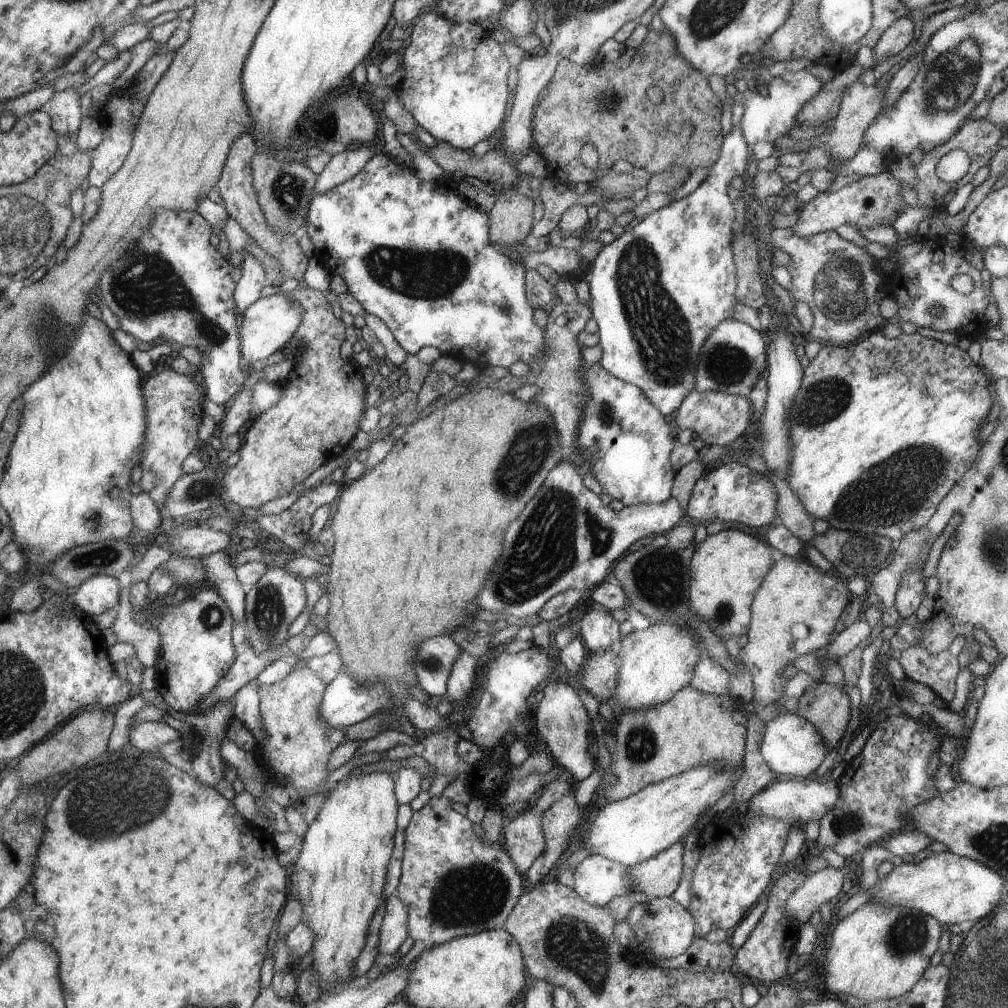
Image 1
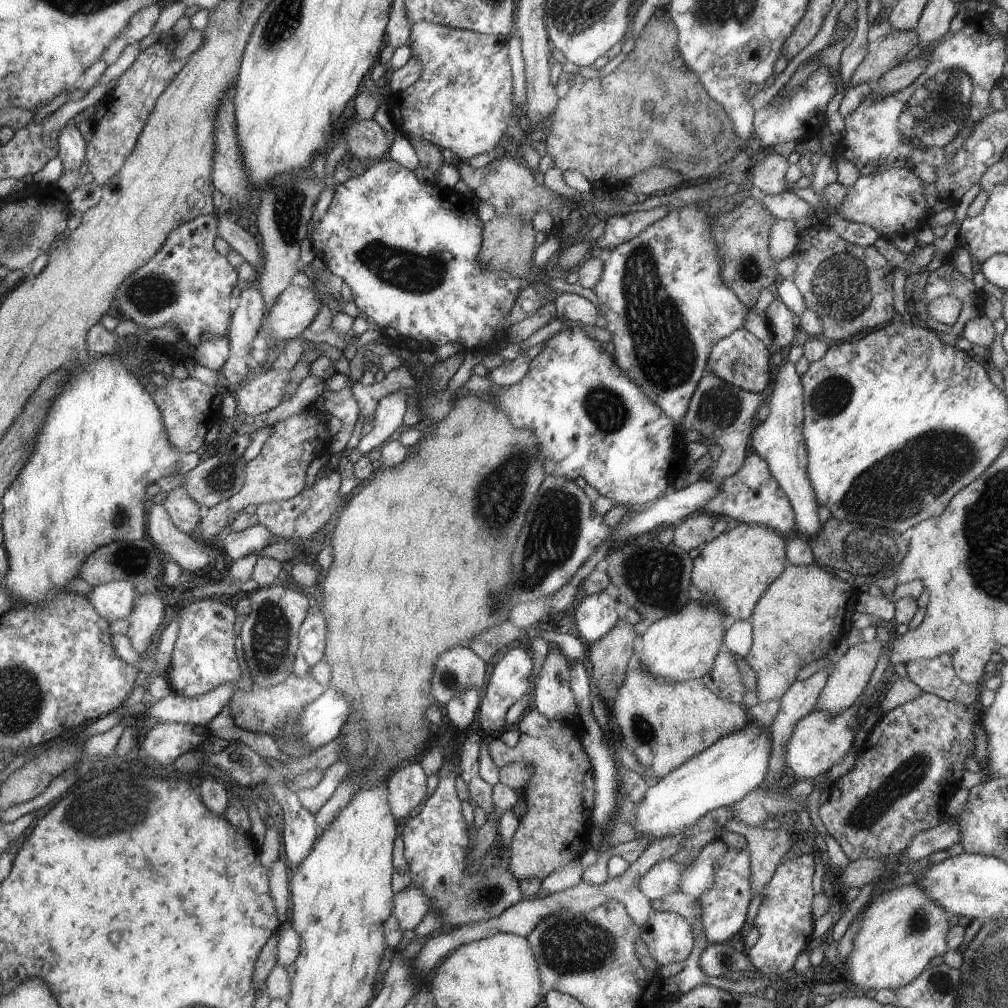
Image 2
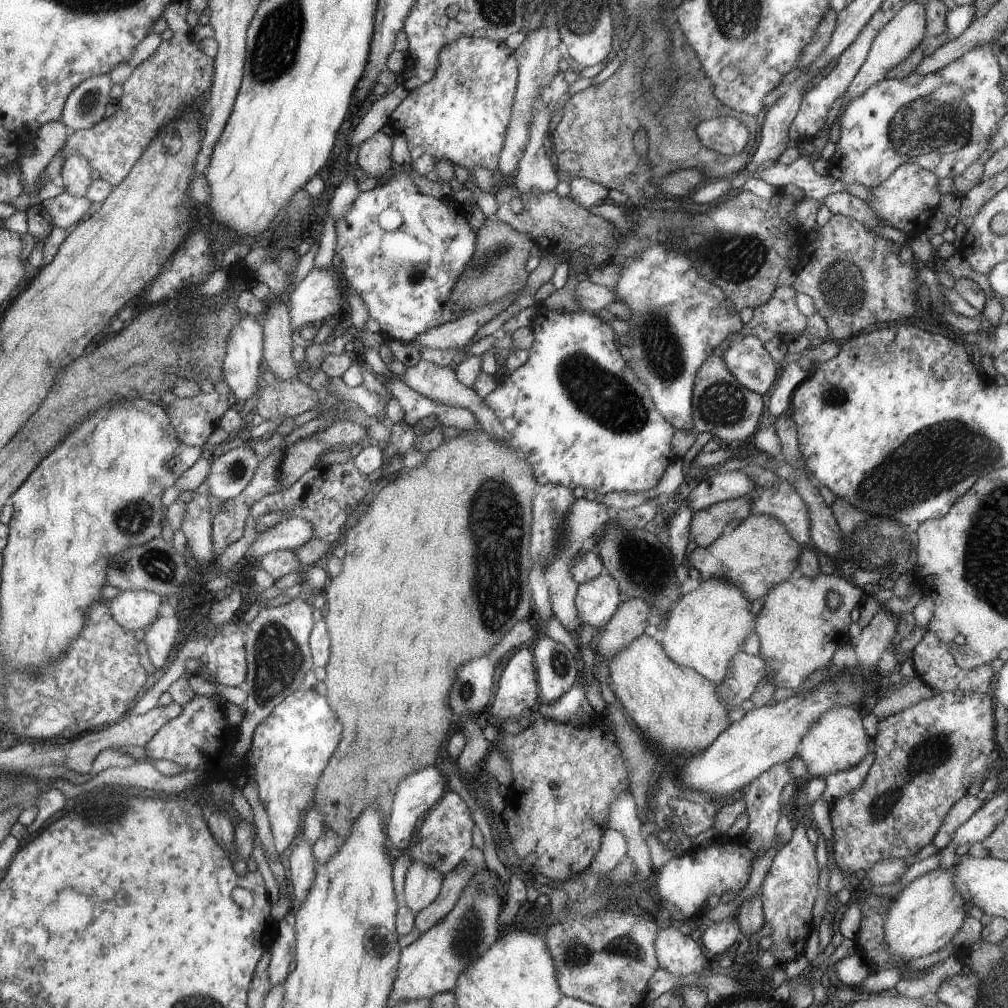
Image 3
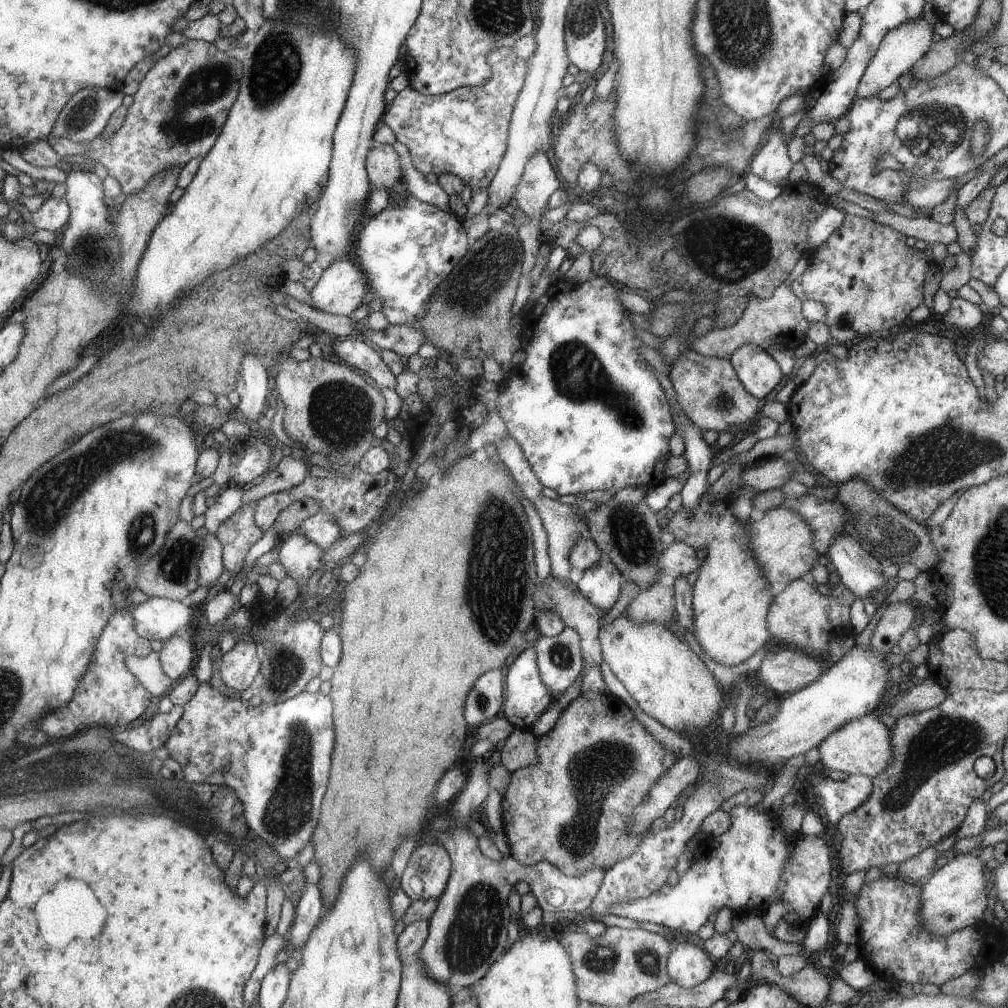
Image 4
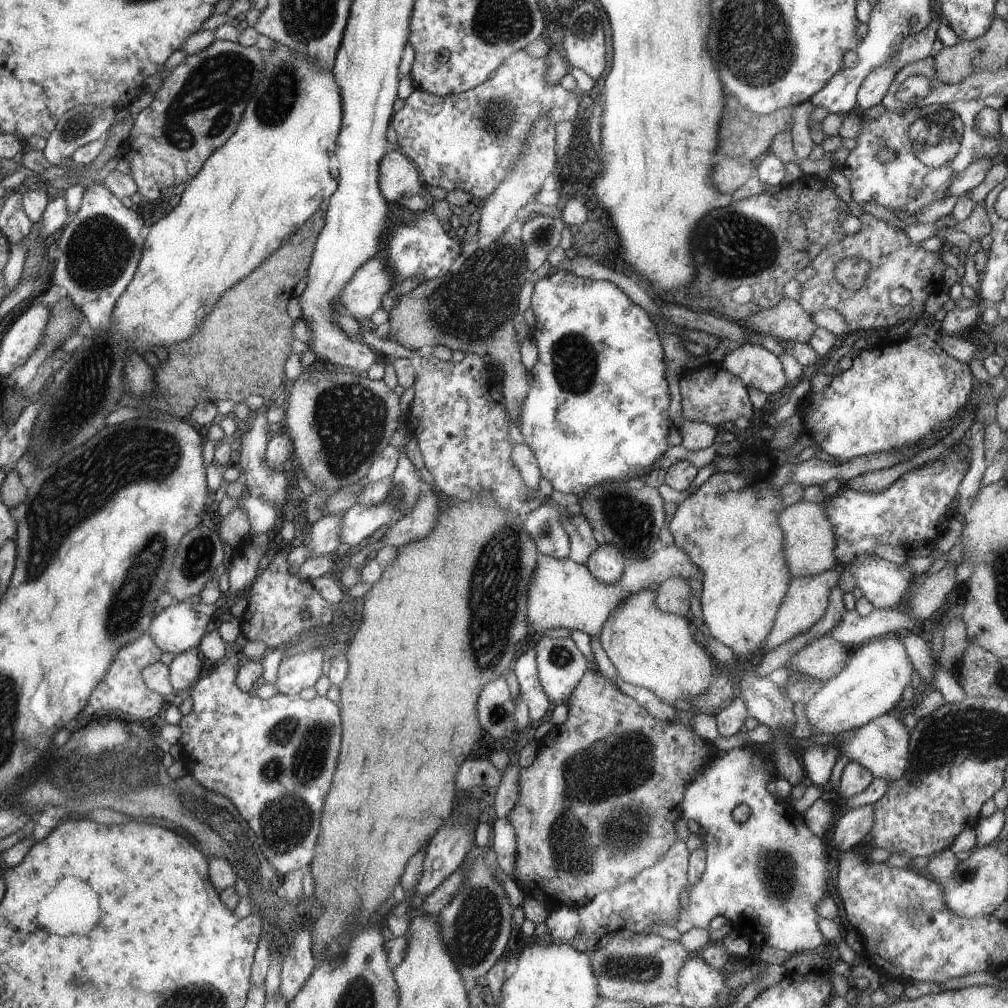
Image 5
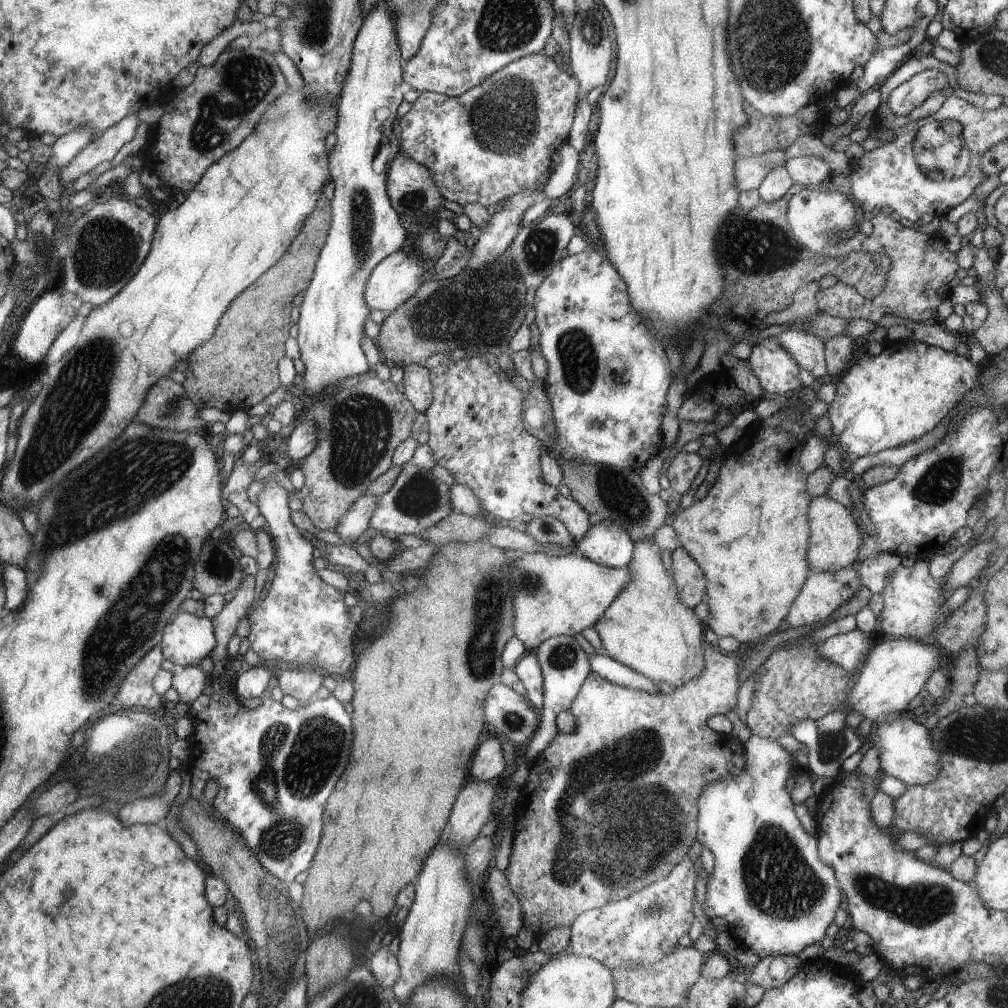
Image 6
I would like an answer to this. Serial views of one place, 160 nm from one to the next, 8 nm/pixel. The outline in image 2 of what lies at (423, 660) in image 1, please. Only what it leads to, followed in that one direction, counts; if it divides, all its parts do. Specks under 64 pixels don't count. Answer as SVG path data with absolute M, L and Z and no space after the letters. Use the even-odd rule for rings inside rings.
M469 646L454 647L441 654L433 672L433 695L443 707L458 693L475 688L484 690L486 661Z

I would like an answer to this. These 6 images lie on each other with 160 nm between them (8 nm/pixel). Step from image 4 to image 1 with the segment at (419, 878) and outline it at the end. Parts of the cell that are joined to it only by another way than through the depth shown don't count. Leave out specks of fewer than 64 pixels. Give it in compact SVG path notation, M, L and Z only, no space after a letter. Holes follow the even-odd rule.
M398 894L386 899L385 915L381 924L379 954L394 954L409 936L408 911Z

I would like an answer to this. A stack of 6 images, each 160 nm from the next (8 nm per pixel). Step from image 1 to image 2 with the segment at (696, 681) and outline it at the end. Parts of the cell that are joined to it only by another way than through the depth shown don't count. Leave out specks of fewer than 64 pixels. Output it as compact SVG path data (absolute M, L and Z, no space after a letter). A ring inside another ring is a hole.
M720 652L712 670L702 680L722 699L733 700L734 703L740 704L744 700L747 688L740 678L736 658L737 655L732 652Z

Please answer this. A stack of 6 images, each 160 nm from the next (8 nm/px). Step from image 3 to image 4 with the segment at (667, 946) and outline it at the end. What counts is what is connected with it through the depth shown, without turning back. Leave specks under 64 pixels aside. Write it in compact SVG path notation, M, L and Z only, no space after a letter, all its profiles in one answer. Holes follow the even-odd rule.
M672 940L668 958L670 982L693 989L697 984L710 980L714 972L714 962L710 957L694 944Z

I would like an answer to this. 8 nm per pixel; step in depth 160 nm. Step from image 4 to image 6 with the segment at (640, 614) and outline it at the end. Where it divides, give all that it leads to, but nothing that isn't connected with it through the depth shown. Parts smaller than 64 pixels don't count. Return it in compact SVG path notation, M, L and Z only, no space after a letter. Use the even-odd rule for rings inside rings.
M682 545L672 551L672 572L681 600L690 608L699 605L706 596L707 580L698 563Z

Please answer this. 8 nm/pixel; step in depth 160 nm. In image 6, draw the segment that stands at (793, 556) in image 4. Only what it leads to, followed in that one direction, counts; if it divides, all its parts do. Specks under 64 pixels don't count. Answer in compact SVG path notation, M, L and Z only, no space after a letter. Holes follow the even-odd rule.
M830 495L813 497L809 504L810 538L808 561L814 571L841 571L854 564L861 554L864 532L860 532L852 512L846 505L840 504Z

